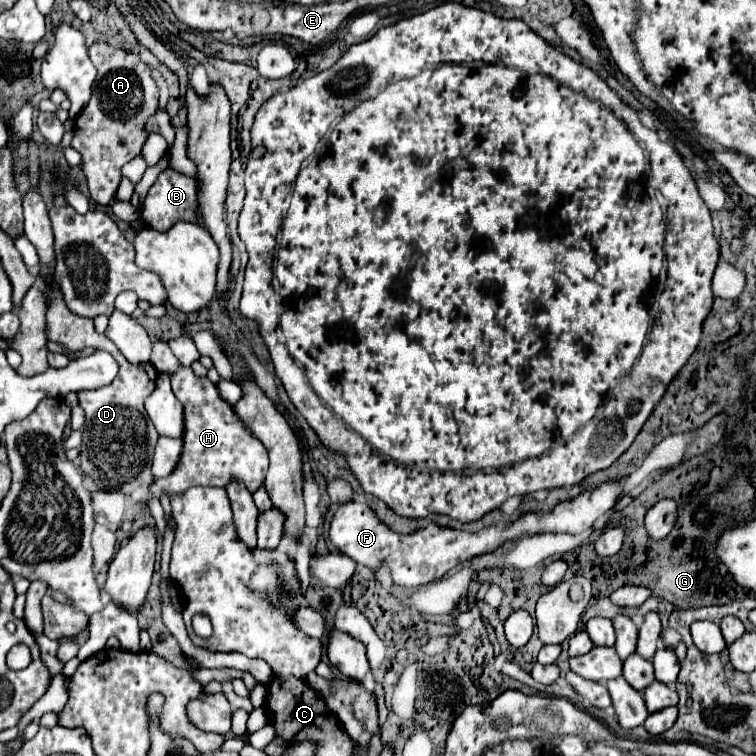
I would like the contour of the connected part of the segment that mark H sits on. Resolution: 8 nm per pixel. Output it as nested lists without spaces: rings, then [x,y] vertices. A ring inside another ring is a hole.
[[[157,339],[153,343],[151,364],[158,372],[171,373],[173,393],[185,409],[185,445],[181,459],[169,477],[151,485],[151,495],[159,497],[163,491],[169,495],[183,493],[193,485],[225,487],[231,479],[241,479],[253,493],[265,481],[269,467],[269,457],[263,443],[259,443],[259,439],[253,437],[247,427],[243,427],[239,417],[233,413],[233,407],[223,401],[223,397],[217,393],[217,387],[207,377],[195,375],[191,367],[181,365],[181,361],[173,357],[167,339]]]

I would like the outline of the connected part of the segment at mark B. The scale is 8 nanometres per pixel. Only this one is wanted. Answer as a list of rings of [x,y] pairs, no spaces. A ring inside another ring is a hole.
[[[165,169],[157,183],[149,189],[143,205],[141,205],[141,219],[147,227],[157,231],[169,231],[175,223],[187,221],[187,223],[199,223],[199,203],[197,203],[197,181],[193,177],[181,175],[173,169]]]

